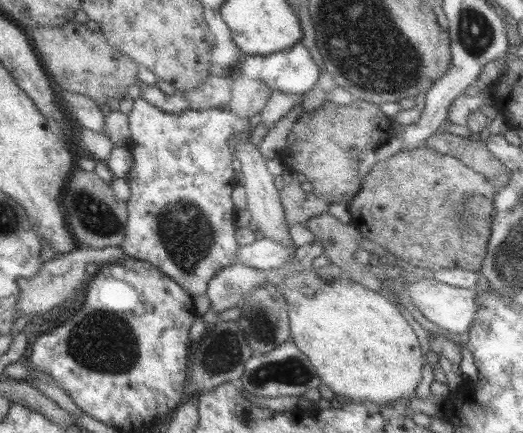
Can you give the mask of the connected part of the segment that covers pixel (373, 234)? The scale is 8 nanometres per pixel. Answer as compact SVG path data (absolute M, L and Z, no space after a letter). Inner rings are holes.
M421 146L406 151L399 151L393 156L383 160L378 160L377 164L371 168L371 171L363 179L363 186L352 199L346 203L351 213L352 224L363 234L363 237L387 249L389 253L395 255L399 260L405 260L413 266L419 268L455 268L459 267L468 271L480 270L488 254L489 238L491 237L491 227L493 226L493 216L495 215L495 194L500 190L490 183L483 174L477 174L470 167L465 165L463 159L451 155L444 155L435 150Z

